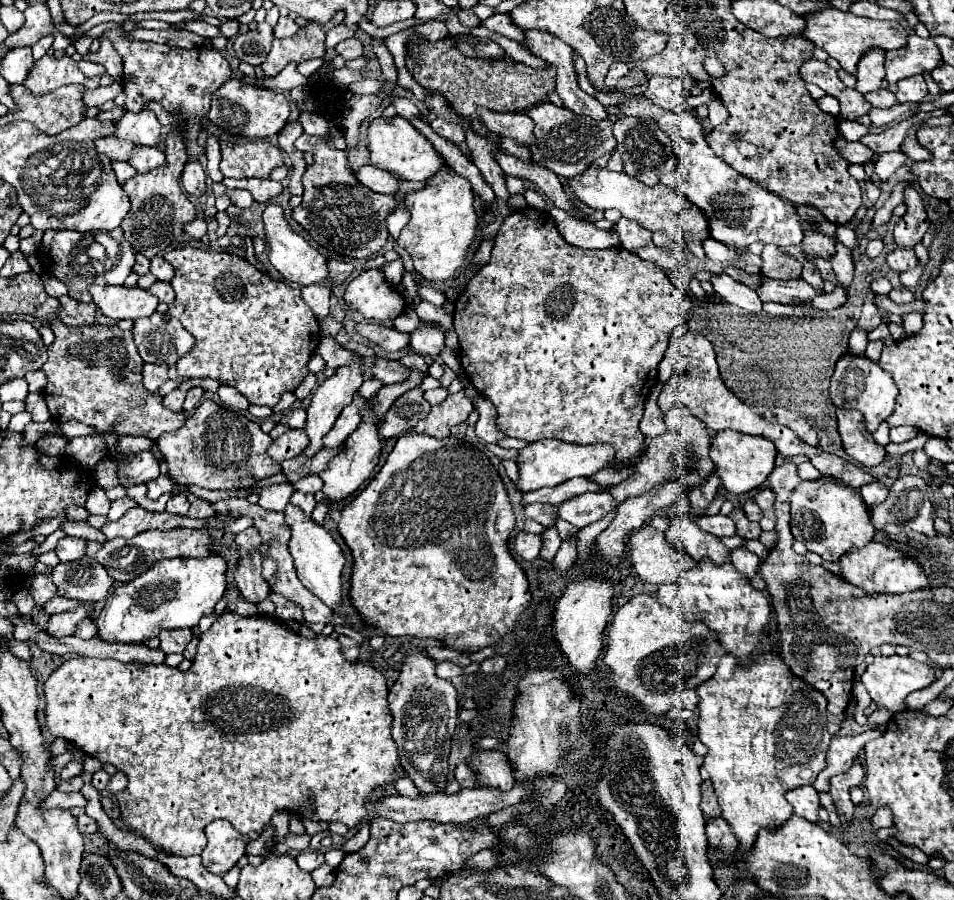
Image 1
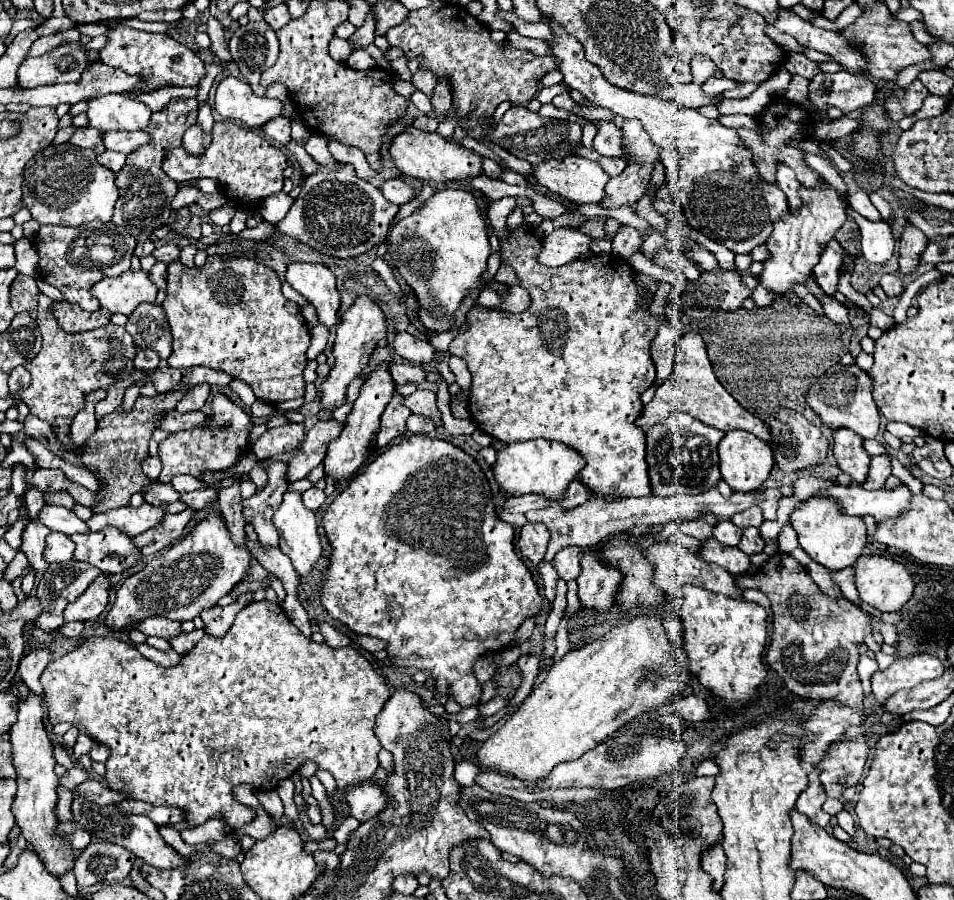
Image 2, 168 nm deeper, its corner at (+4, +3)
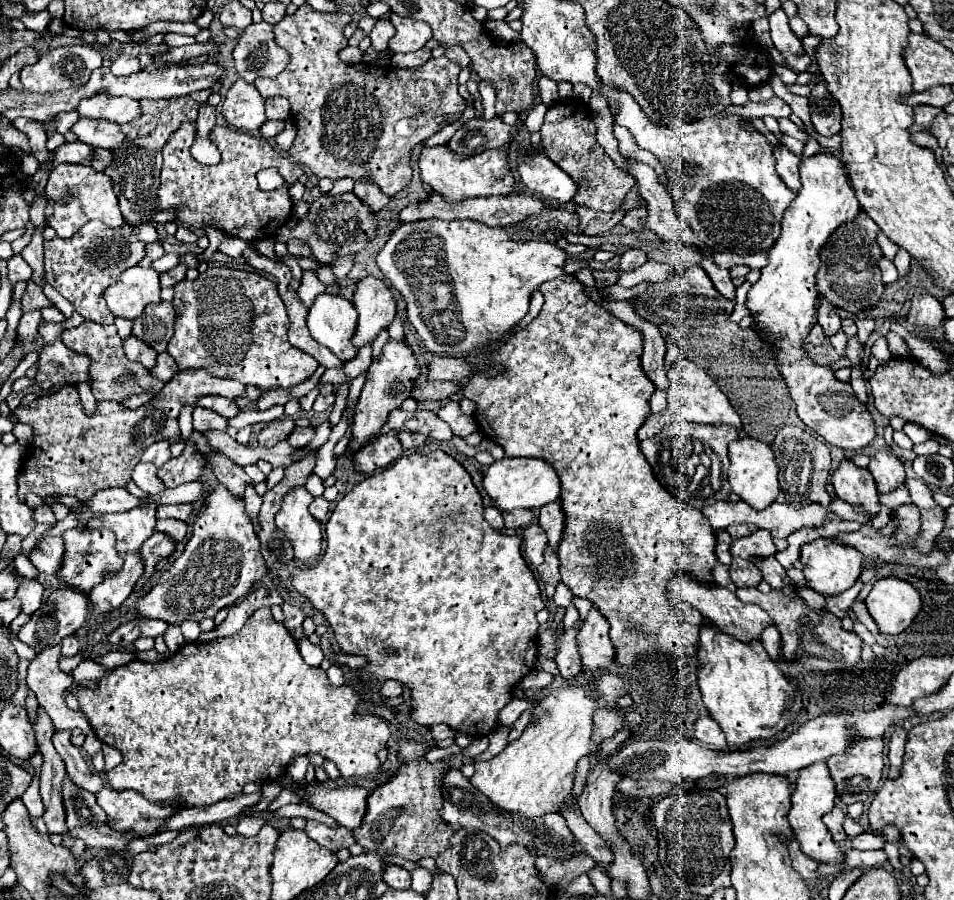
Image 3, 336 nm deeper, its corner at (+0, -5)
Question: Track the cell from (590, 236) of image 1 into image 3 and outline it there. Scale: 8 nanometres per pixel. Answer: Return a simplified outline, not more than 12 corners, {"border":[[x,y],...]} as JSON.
{"border":[[401,224],[377,254],[427,350],[503,342],[557,244]]}

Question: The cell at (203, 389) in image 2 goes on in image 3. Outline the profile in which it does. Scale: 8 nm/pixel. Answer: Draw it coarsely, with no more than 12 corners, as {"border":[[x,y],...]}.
{"border":[[197,406],[193,428],[227,432],[227,420]]}

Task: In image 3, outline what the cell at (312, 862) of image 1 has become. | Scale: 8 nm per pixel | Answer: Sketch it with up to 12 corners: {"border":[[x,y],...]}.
{"border":[[307,820],[307,834],[337,852],[355,844],[353,832],[343,826]]}

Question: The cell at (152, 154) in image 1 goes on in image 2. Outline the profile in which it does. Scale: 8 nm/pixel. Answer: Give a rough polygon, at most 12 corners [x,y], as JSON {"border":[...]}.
{"border":[[105,132],[107,150],[131,154],[149,132]]}

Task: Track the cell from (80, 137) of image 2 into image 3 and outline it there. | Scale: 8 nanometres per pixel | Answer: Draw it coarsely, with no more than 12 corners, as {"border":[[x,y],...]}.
{"border":[[65,142],[53,154],[59,164],[83,164],[93,160],[93,146]]}

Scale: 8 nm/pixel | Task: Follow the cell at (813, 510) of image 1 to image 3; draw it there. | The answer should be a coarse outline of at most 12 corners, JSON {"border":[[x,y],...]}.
{"border":[[819,538],[801,548],[807,588],[837,596],[857,582],[863,556]]}

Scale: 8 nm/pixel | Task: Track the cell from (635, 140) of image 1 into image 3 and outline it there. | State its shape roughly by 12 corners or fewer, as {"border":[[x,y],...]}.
{"border":[[575,208],[581,216],[579,230],[601,236],[621,222],[621,210],[603,214],[589,208]]}

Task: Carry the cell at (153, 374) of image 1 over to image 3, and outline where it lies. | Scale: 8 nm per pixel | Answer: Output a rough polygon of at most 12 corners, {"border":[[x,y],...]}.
{"border":[[133,334],[123,340],[127,358],[151,368],[157,352]]}

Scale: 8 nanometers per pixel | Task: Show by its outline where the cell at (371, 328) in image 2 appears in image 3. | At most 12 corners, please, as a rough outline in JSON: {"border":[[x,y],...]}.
{"border":[[375,276],[357,282],[353,344],[373,342],[395,316],[389,286]]}

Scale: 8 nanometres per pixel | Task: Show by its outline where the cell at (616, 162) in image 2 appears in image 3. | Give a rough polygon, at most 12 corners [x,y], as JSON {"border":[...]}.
{"border":[[581,100],[551,104],[545,154],[581,186],[573,204],[613,212],[633,188],[597,144]]}

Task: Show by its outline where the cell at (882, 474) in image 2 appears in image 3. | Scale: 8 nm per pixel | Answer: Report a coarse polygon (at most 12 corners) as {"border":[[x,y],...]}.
{"border":[[889,450],[871,456],[869,472],[879,492],[905,480],[903,462]]}

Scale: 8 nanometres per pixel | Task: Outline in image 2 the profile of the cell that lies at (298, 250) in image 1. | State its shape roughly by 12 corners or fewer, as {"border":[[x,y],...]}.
{"border":[[289,262],[285,278],[317,308],[337,322],[337,278],[325,264]]}

